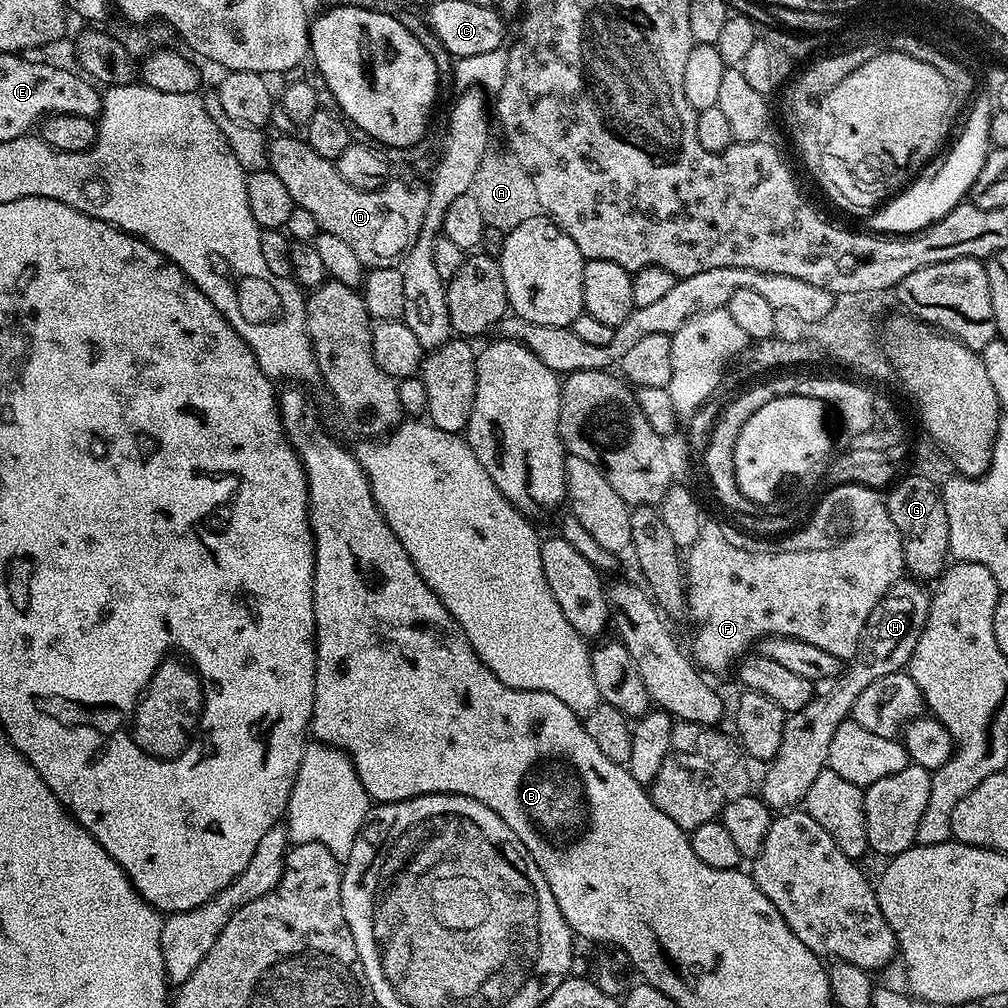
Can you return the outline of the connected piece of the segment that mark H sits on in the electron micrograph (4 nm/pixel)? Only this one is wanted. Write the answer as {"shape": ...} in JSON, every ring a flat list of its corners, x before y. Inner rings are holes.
{"shape":[[901,578,894,586,890,586,878,606,874,606,864,627,858,650,843,675,829,687,833,688,825,696,813,695,811,702,802,706,802,710,788,716,786,730,782,730,782,746,765,767,768,769,765,770,764,781,758,789,760,799,769,808,792,810,803,805,806,790,810,790,814,778,818,778,818,774,822,774,822,770,828,767,834,730,838,730,838,726,849,719,858,694,862,694,862,690,866,690,866,686,870,686,874,678,907,669,914,654,914,646,918,646,918,638,922,638,922,630,926,626,926,618,932,605,929,589,923,587,927,588,916,578]]}

